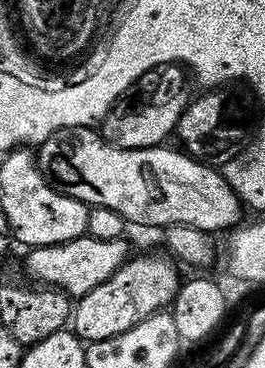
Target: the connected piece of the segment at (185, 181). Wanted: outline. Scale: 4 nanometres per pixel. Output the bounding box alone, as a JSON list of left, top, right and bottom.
[36,126,244,232]

